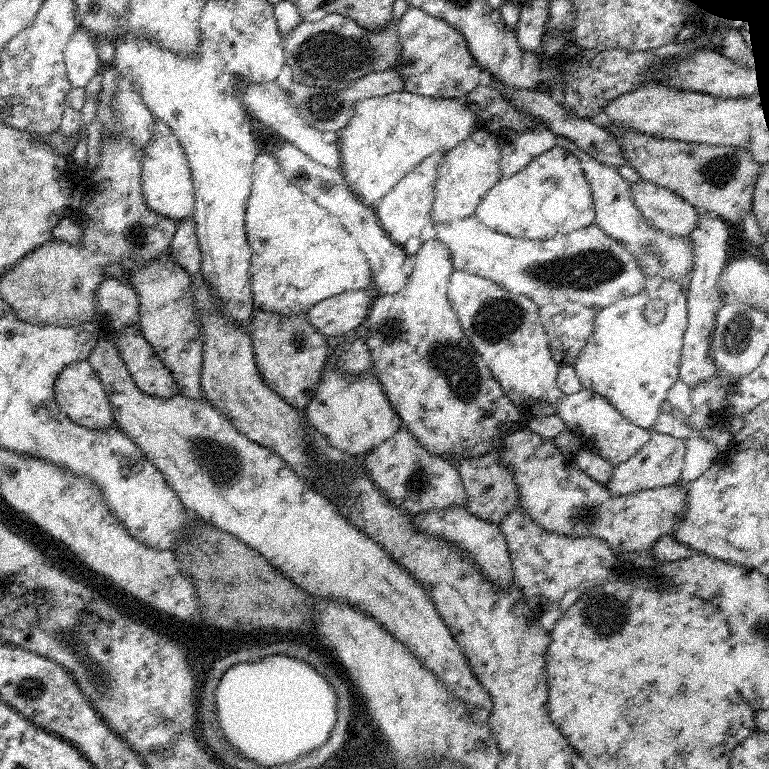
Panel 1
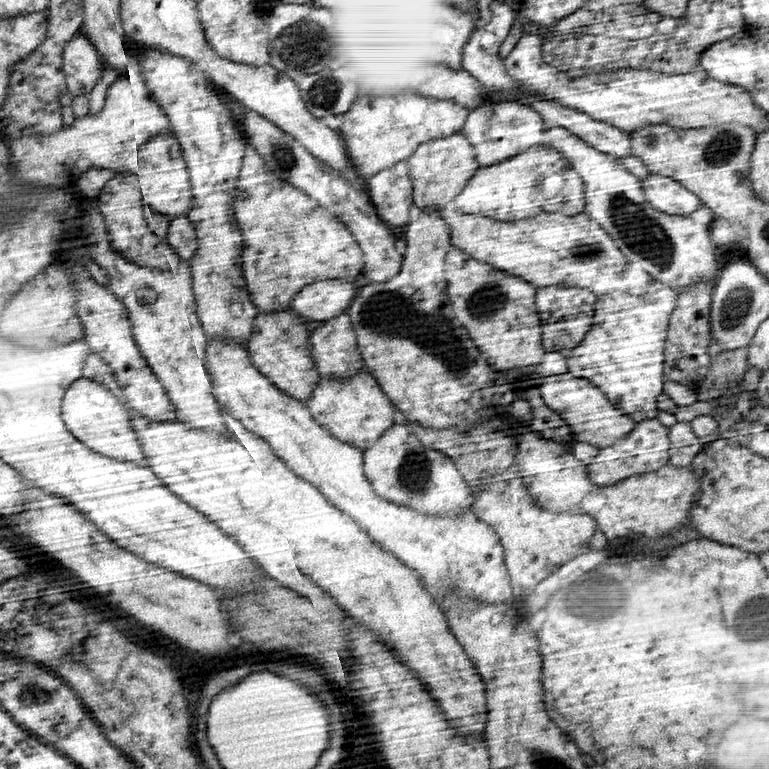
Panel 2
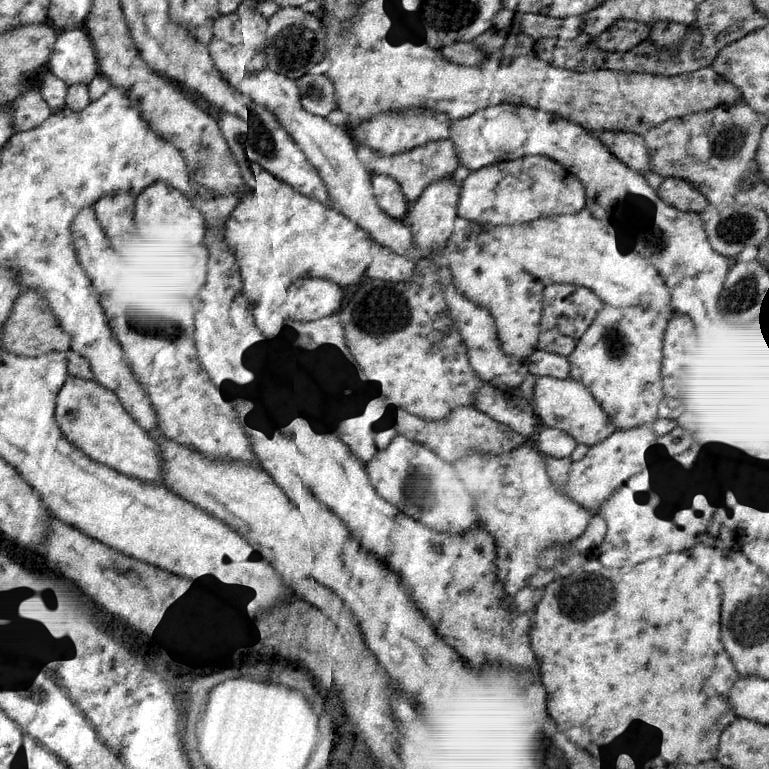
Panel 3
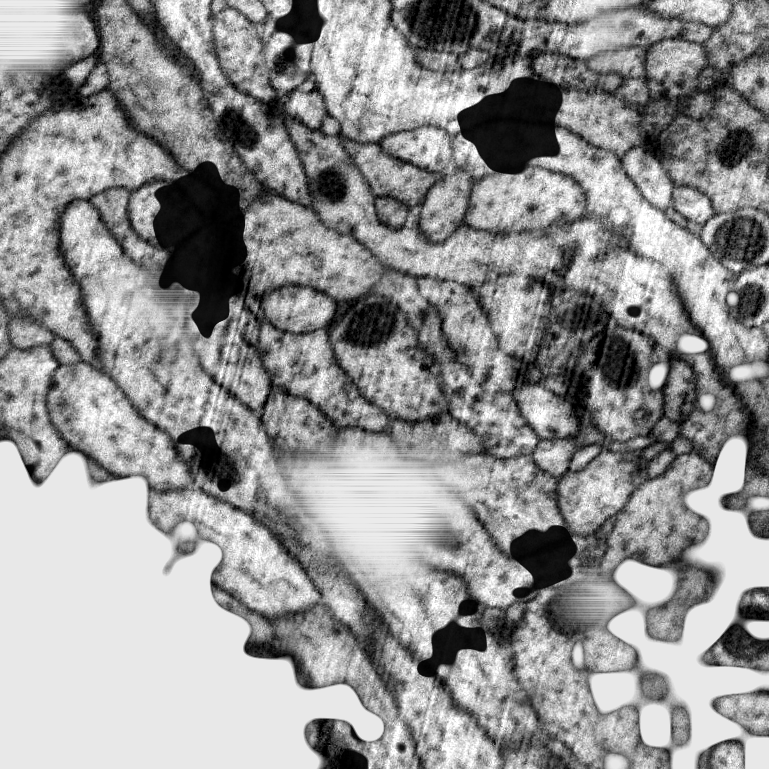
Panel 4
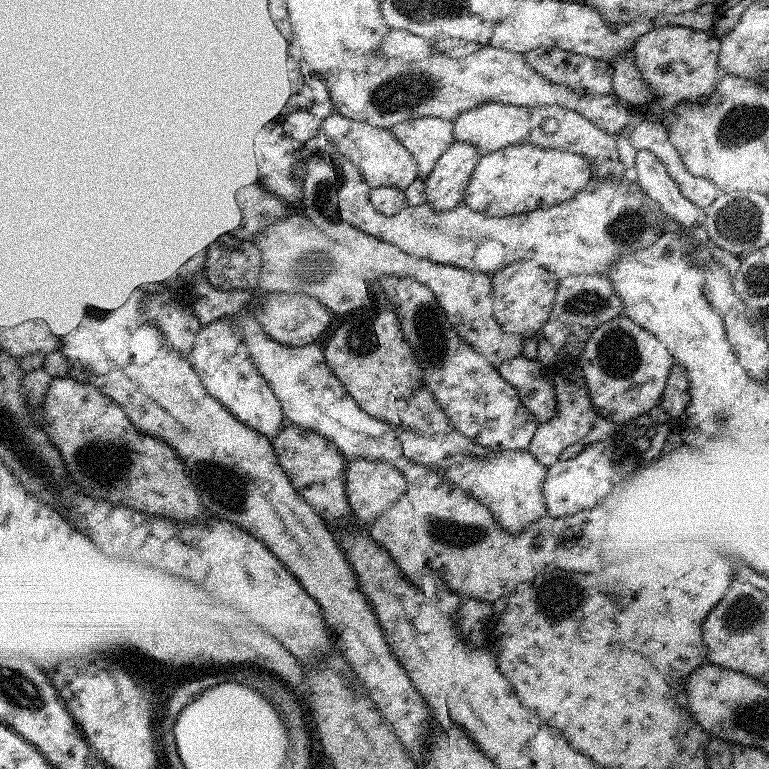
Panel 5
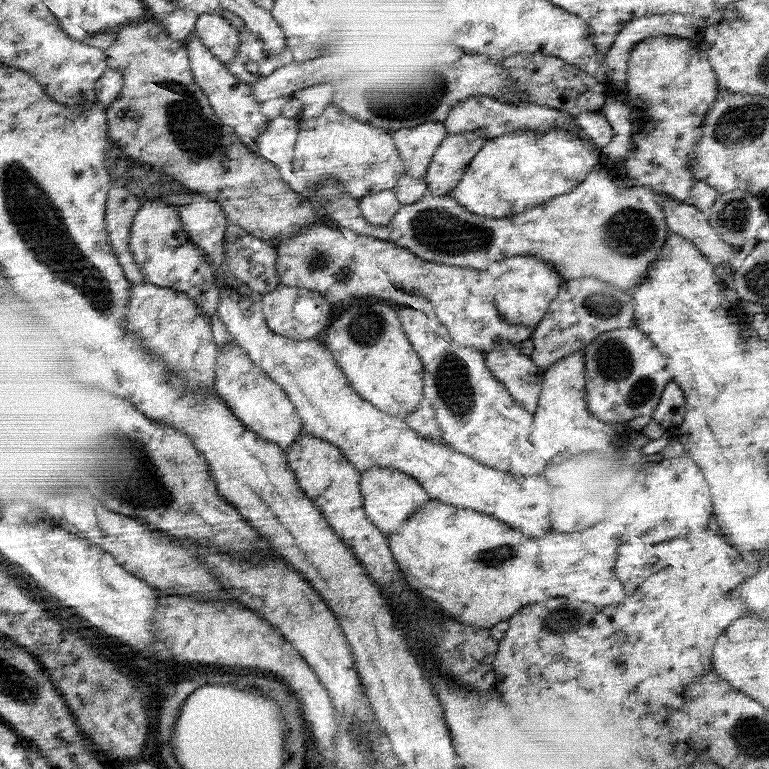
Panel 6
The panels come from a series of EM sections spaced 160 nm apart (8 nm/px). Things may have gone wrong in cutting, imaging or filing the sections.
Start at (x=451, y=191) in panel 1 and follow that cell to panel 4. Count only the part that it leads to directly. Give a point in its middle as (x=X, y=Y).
(x=387, y=177)

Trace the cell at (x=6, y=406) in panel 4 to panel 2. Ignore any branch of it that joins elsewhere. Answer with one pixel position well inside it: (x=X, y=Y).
(x=10, y=396)

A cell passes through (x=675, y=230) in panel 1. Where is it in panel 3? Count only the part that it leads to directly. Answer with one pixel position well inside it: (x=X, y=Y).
(x=676, y=192)

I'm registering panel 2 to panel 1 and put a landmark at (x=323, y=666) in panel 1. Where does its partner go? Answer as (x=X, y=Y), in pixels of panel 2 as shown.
(x=327, y=680)

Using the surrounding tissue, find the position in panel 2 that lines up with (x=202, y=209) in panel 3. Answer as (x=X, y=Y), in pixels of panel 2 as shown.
(x=197, y=181)

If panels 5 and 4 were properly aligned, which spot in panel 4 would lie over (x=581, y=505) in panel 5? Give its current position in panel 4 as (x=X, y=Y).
(x=584, y=518)

